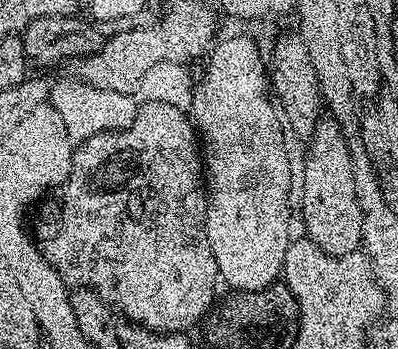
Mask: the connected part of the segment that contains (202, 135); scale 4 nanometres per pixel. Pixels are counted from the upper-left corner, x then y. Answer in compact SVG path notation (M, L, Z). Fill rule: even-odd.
M222 38L211 47L203 63L204 75L201 78L199 75L195 83L190 107L190 117L202 143L202 161L206 171L206 236L214 252L217 275L223 281L225 278L233 291L261 290L281 277L290 241L290 211L287 206L290 167L286 158L288 142L284 138L286 130L281 115L270 93L270 70L265 55L264 58L260 55L252 38Z

